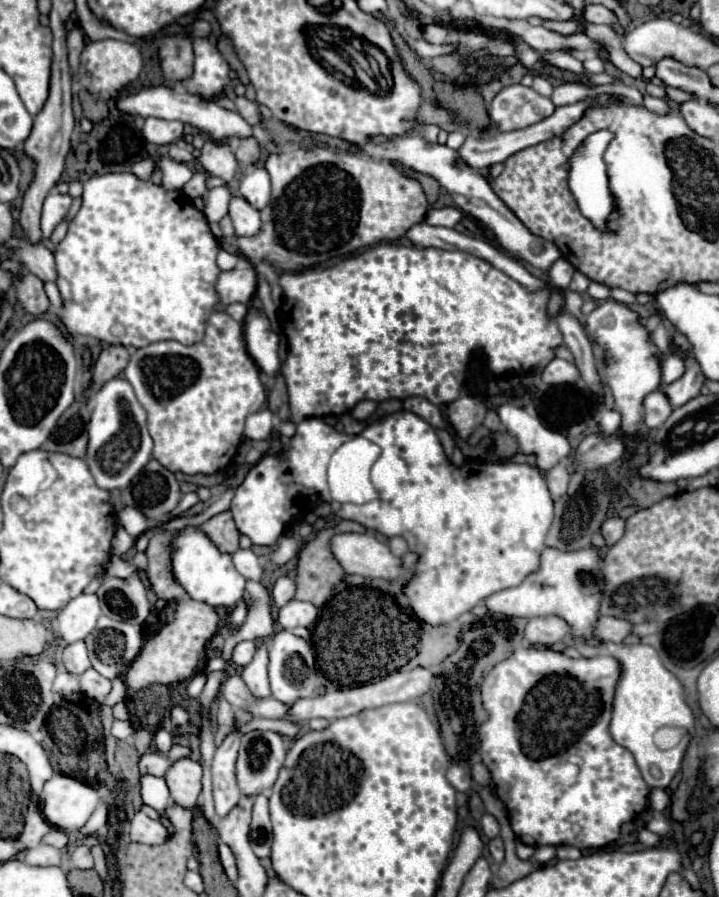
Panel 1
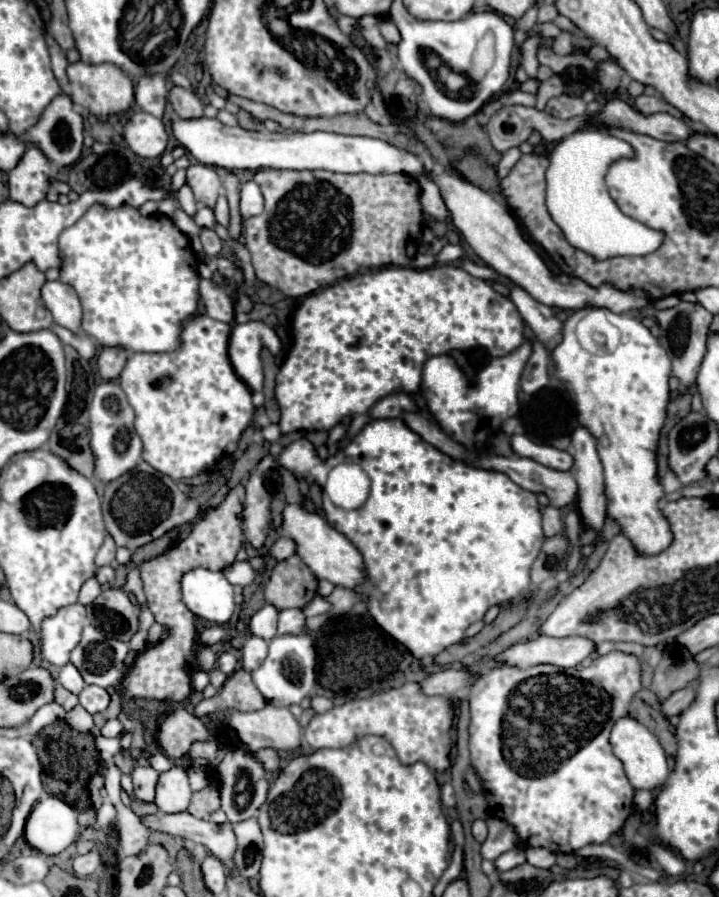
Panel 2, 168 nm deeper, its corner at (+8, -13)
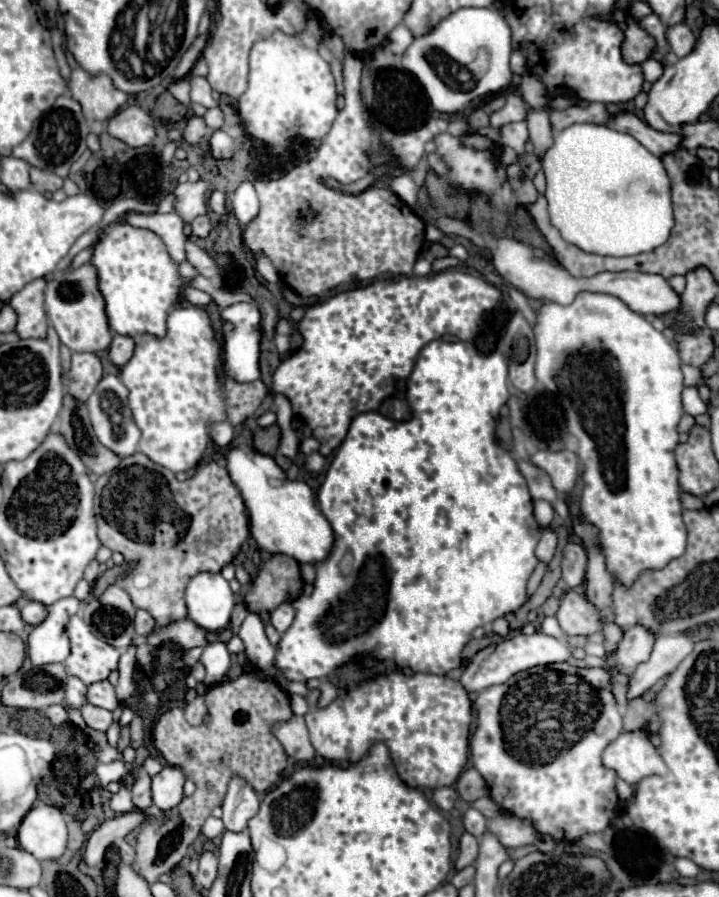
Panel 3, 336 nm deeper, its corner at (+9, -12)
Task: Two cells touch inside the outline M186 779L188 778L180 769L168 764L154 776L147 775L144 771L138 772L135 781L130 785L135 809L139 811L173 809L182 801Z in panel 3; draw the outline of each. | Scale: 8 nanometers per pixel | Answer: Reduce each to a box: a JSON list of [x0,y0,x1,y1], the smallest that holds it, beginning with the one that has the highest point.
[[151,764,186,811],[130,771,154,811]]

